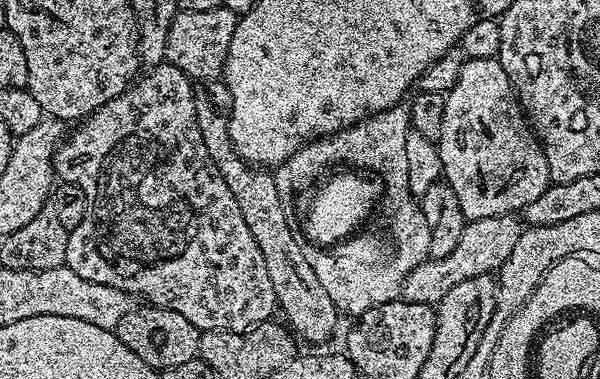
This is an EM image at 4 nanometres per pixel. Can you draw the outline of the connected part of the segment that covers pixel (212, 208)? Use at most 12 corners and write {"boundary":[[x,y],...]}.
{"boundary":[[165,62],[73,129],[65,267],[201,333],[278,308]]}

